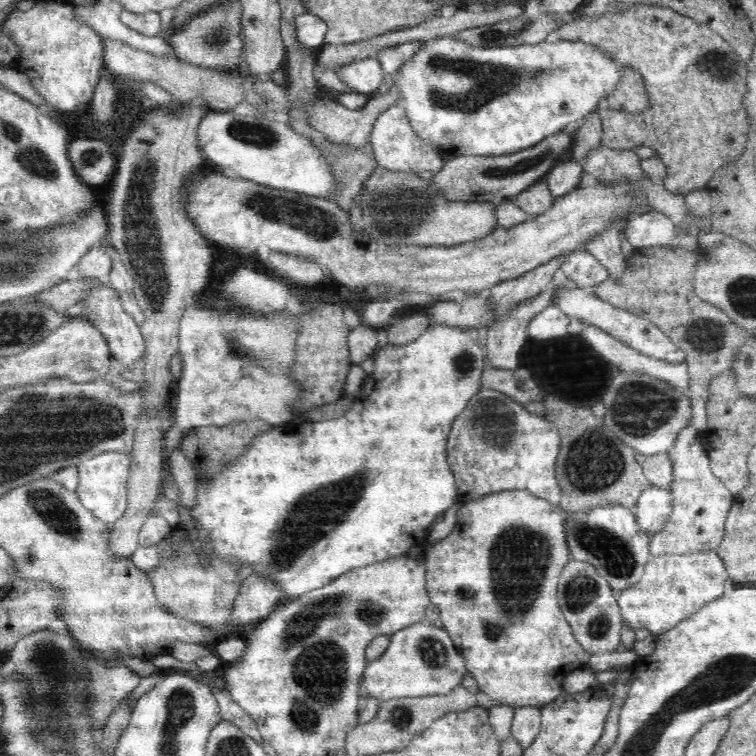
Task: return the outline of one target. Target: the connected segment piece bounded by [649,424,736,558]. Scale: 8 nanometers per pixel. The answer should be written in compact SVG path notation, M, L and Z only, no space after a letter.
M685 426L674 442L674 446L667 452L673 466L673 481L671 482L672 512L668 517L662 530L651 536L649 542L649 553L651 558L664 554L686 555L694 552L706 552L706 550L717 550L722 538L725 535L726 517L736 498L728 490L728 487L712 472L710 468L710 457L706 451L706 445L700 437L700 431L692 427Z

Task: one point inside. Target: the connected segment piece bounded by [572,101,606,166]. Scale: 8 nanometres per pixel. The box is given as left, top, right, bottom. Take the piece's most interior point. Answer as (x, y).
(588, 137)

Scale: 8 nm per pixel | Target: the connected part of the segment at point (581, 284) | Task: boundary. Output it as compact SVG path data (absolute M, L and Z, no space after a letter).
M583 248L566 254L561 269L567 281L578 288L589 290L610 281L606 267Z

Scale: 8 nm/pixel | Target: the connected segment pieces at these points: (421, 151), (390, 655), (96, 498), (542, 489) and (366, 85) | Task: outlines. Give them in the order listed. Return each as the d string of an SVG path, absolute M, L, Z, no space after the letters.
M402 104L390 106L377 116L369 142L373 147L378 167L390 171L418 174L430 171L436 174L447 164L445 153L440 147L431 146L417 136L406 115L406 107Z
M425 621L412 624L391 636L386 652L367 665L360 696L378 699L380 703L392 699L446 696L463 685L466 676L465 658L456 649L449 633L438 623Z
M122 451L101 452L77 464L79 483L75 488L82 506L85 506L96 518L116 522L122 518L127 507L127 482L131 467L131 456Z
M481 387L478 394L475 394L469 400L464 412L458 415L457 419L452 423L450 432L448 433L446 452L449 467L454 473L454 478L456 479L458 495L461 496L461 498L458 498L458 503L466 501L466 504L468 504L468 502L478 500L478 498L505 490L523 490L530 492L531 495L538 498L547 500L553 505L560 504L561 488L556 478L556 458L558 458L558 452L560 452L560 435L558 429L556 429L554 423L546 420L544 416L530 414L523 405L521 405L518 401L515 401L512 397L506 396L503 392L498 392L497 390L492 390L491 388Z
M376 56L364 60L354 60L336 72L337 76L356 93L373 95L384 80L382 65Z

